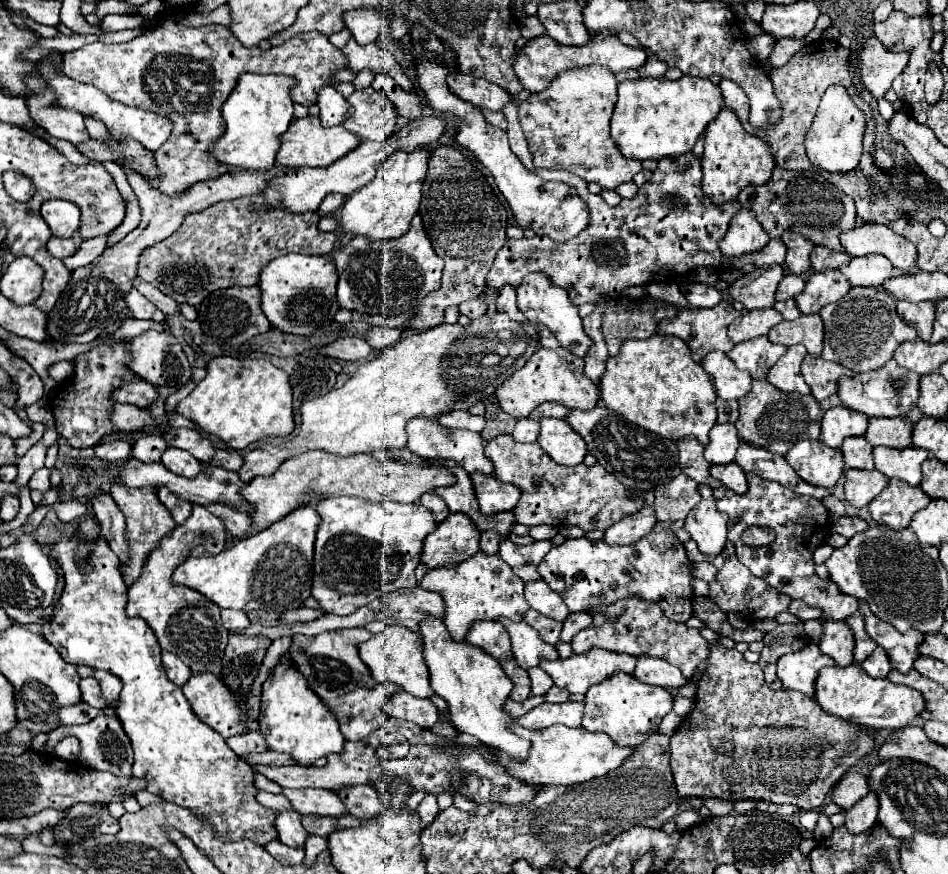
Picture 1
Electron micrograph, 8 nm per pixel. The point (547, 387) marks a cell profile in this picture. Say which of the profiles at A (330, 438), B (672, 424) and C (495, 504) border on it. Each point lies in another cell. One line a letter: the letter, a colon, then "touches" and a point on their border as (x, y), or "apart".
A: touches (513, 371)
B: touches (599, 396)
C: apart

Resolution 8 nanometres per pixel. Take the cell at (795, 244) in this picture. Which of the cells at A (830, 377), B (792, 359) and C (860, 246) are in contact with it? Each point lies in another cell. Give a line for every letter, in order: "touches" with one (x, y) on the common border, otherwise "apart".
A: apart
B: apart
C: apart

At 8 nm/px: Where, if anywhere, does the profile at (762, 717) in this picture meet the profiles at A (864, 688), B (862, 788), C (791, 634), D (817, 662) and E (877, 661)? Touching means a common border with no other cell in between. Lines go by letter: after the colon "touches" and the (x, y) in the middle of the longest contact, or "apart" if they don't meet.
A: touches (836, 715)
B: touches (839, 779)
C: touches (764, 679)
D: touches (798, 691)
E: apart

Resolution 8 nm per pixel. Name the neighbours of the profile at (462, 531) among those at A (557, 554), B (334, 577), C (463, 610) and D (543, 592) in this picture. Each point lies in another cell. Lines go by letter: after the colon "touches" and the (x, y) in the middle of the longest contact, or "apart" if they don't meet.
A: apart
B: touches (424, 540)
C: touches (456, 564)
D: apart

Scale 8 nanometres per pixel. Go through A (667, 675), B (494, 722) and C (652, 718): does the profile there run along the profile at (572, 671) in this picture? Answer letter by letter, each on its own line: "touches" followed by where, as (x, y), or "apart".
A: touches (634, 666)
B: apart
C: touches (608, 677)

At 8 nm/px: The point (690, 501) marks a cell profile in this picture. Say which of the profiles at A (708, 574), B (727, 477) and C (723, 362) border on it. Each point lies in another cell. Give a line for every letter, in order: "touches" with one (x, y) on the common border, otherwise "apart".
A: apart
B: apart
C: apart

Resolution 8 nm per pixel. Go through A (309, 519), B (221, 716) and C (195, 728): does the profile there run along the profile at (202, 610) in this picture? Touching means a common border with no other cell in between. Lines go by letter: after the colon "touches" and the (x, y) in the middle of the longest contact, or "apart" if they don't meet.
A: touches (192, 588)
B: touches (208, 672)
C: touches (142, 619)

